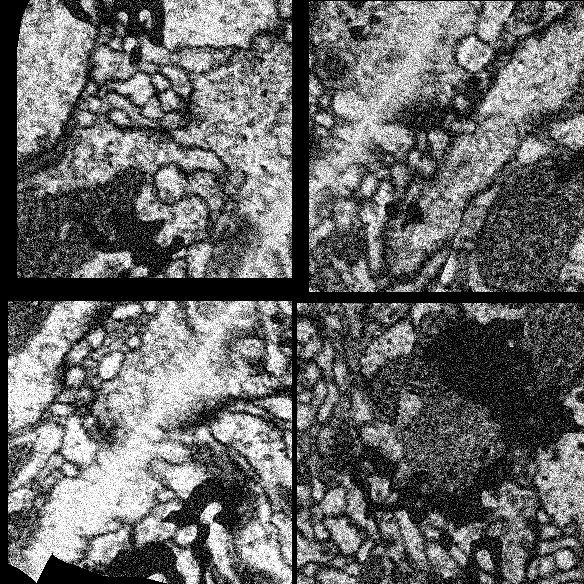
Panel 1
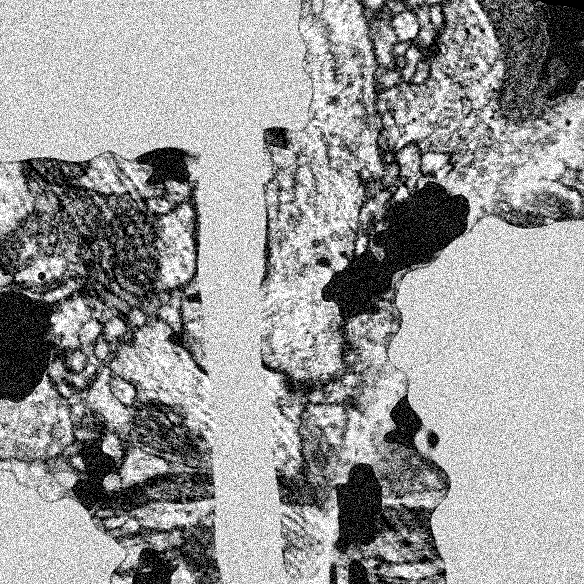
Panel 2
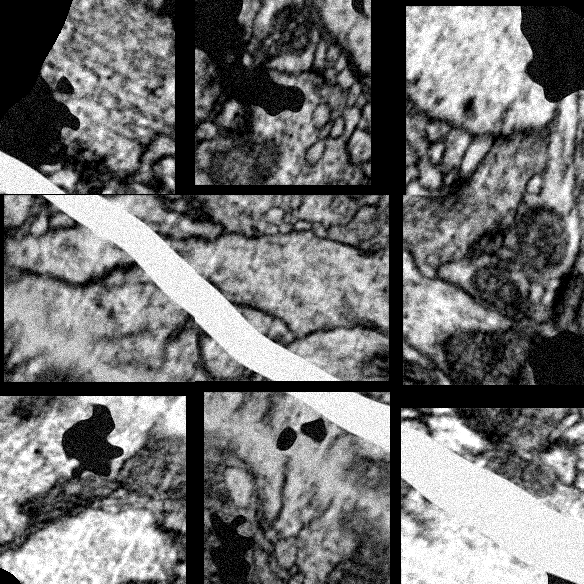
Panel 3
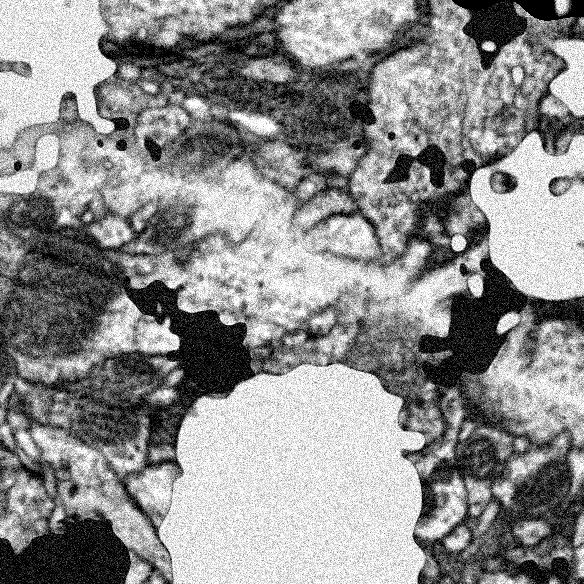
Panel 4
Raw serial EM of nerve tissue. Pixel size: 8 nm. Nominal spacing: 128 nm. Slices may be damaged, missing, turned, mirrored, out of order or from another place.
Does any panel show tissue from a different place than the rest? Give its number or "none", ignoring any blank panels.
none

